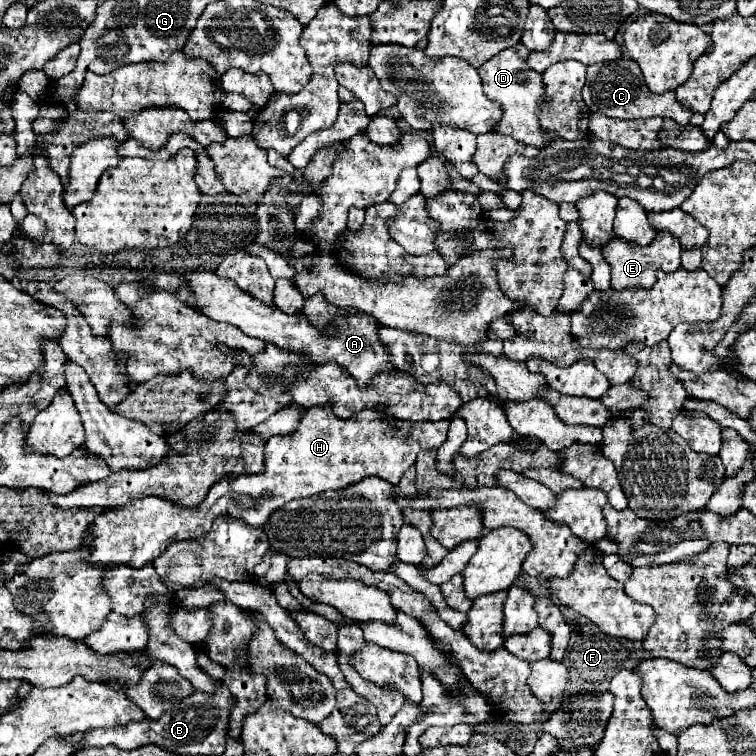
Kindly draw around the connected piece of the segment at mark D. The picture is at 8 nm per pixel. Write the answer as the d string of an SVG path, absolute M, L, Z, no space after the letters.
M517 43L505 51L497 53L489 61L485 61L479 67L479 75L483 79L483 91L485 91L487 99L497 101L503 111L503 115L497 121L493 131L509 135L525 145L543 149L545 145L555 141L541 129L541 121L539 121L539 111L541 111L541 107L549 105L549 97L545 95L545 85L543 85L541 73L527 67L527 55L529 55L529 49L523 47L523 43Z

